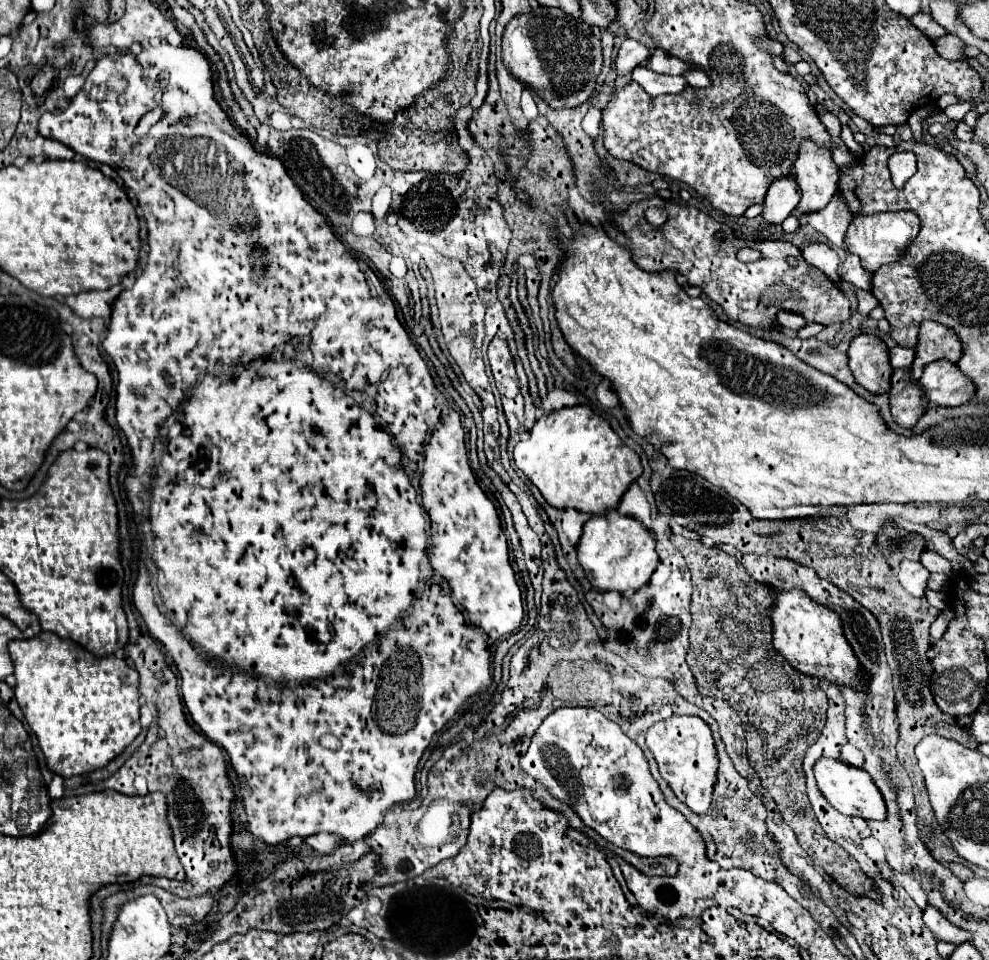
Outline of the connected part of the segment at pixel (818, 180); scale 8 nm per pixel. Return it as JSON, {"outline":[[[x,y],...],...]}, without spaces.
{"outline":[[[805,142],[799,146],[799,160],[795,160],[795,178],[801,188],[801,202],[797,206],[797,216],[805,212],[815,212],[827,206],[827,202],[837,192],[839,170],[831,158],[827,146],[815,146],[815,142]]]}

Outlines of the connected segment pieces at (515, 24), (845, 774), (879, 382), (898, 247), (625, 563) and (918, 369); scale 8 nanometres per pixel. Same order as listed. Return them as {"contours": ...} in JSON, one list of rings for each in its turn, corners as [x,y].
{"contours":[[[[539,6],[527,14],[515,16],[507,24],[503,32],[503,64],[515,78],[519,78],[519,82],[531,88],[551,108],[579,106],[595,90],[597,76],[601,74],[601,68],[603,68],[603,48],[601,48],[601,40],[593,34],[591,26],[587,26],[579,18],[573,18],[557,8]]],[[[821,758],[815,764],[815,778],[817,778],[817,786],[823,792],[823,796],[841,814],[859,816],[859,818],[865,818],[865,820],[883,820],[885,818],[887,806],[883,802],[883,796],[879,794],[879,788],[875,786],[875,782],[871,782],[871,776],[865,770],[853,768],[845,762],[839,762],[839,760]]],[[[861,334],[851,340],[849,368],[859,386],[873,394],[889,392],[891,388],[891,364],[885,342],[877,336]]],[[[881,212],[863,218],[853,218],[845,234],[845,246],[851,254],[859,256],[863,268],[875,272],[879,266],[895,262],[915,240],[917,232],[919,232],[919,218],[913,212]]],[[[607,510],[607,514],[593,514],[585,522],[583,536],[577,544],[577,554],[581,566],[587,568],[587,572],[593,572],[593,586],[603,592],[617,590],[621,594],[633,594],[649,582],[659,564],[655,540],[649,530],[641,522],[635,522],[635,518],[627,518],[617,510]]],[[[923,322],[919,332],[919,342],[915,346],[915,362],[911,366],[911,380],[919,380],[923,374],[923,368],[929,362],[935,360],[949,360],[957,362],[961,358],[961,342],[953,330],[947,330],[947,326],[939,322]]]]}

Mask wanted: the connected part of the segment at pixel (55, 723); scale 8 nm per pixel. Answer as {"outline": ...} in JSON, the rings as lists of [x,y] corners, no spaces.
{"outline":[[[41,632],[35,638],[13,640],[9,652],[15,664],[15,698],[37,734],[39,746],[47,758],[47,766],[59,776],[79,776],[105,768],[119,756],[141,732],[139,724],[139,672],[115,654],[93,656],[73,640],[59,638],[53,632]]]}

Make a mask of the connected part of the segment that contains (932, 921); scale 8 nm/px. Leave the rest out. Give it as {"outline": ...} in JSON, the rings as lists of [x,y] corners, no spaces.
{"outline":[[[935,906],[925,908],[923,920],[925,920],[927,928],[935,934],[937,940],[945,940],[945,942],[953,942],[953,944],[963,944],[963,942],[971,940],[971,932],[967,932],[963,928],[955,928]]]}

